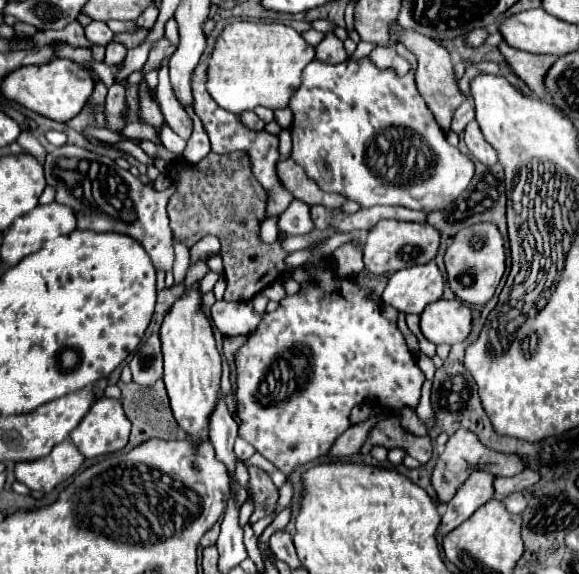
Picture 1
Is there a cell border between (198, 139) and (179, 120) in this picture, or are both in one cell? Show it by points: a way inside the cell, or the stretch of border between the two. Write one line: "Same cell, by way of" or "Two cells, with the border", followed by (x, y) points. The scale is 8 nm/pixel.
Two cells, with the border (185, 108), (186, 112), (193, 121), (193, 132), (191, 134), (191, 138), (189, 138), (189, 140), (187, 140), (186, 142)

